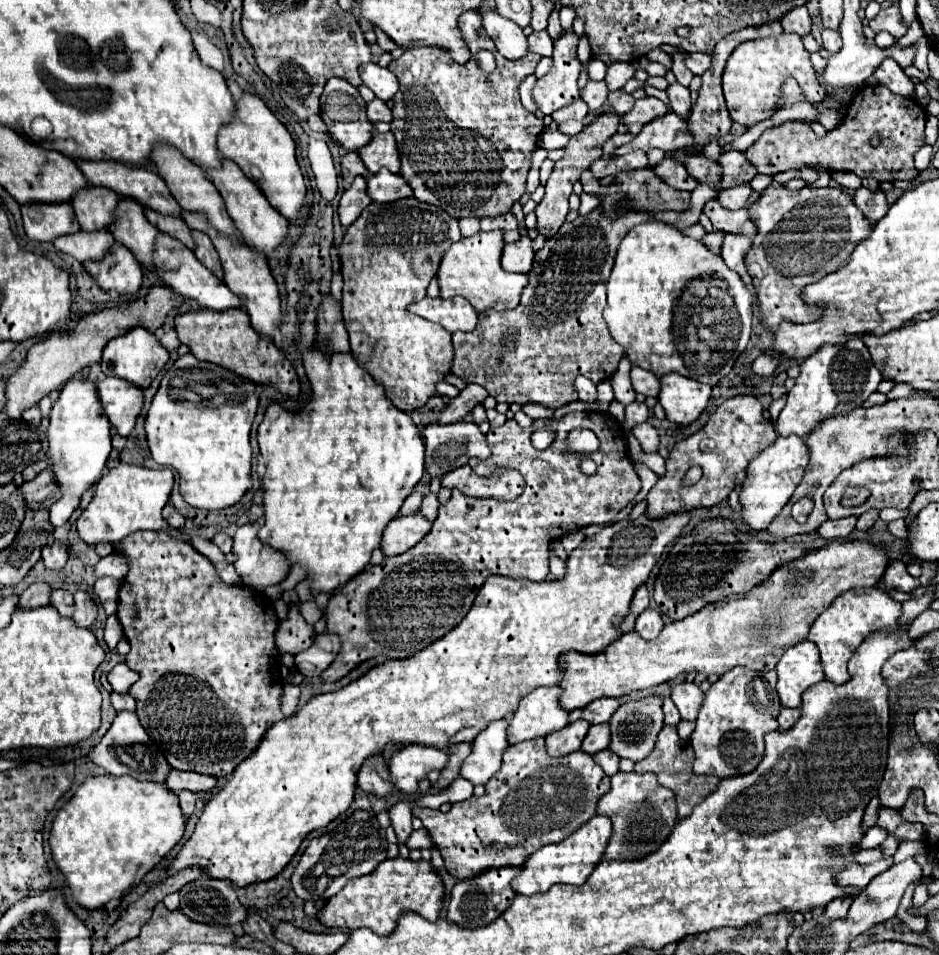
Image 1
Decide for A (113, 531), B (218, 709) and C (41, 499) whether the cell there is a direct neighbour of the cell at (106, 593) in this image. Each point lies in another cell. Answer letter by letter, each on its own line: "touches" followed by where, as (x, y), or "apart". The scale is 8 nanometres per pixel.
A: apart
B: touches (118, 597)
C: apart

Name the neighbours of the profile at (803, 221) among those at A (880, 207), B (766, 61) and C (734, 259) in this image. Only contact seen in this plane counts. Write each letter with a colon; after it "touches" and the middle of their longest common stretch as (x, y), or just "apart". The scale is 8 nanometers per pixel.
A: touches (862, 211)
B: apart
C: touches (746, 267)

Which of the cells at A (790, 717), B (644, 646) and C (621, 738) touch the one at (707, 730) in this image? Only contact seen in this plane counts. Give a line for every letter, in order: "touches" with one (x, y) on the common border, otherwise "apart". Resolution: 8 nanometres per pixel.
A: touches (777, 718)
B: touches (748, 668)
C: apart

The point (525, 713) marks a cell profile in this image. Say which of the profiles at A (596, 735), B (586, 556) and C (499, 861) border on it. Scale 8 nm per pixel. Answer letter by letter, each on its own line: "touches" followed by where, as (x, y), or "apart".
A: apart
B: touches (530, 693)
C: touches (526, 740)

